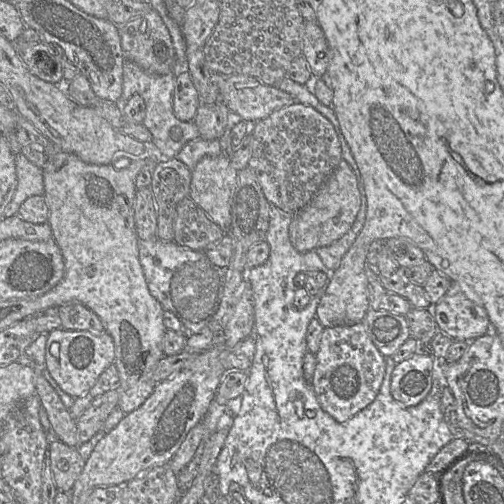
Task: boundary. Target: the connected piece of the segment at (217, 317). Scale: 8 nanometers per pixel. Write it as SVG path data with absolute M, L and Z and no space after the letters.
M158 237L150 240L139 239L138 251L150 293L165 310L170 311L180 320L184 332L222 333L221 319L237 300L234 292L224 295L227 268L213 264L204 252L183 247L175 241L162 241Z

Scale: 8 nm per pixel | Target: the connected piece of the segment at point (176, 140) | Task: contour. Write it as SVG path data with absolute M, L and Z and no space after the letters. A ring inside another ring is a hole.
M127 57L123 63L122 99L129 100L133 95L139 95L146 107L145 118L142 122L152 135L152 144L161 154L150 160L157 162L174 158L189 141L200 137L194 121L183 122L177 119L173 111L172 95L175 86L175 75L155 75L146 72Z

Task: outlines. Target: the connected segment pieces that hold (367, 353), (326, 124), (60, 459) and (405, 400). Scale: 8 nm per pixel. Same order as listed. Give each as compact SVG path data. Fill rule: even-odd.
M365 322L324 327L316 352L311 385L321 408L338 422L346 422L376 398L386 370L386 357L367 332Z
M294 101L291 105L283 107L254 123L248 167L254 172L269 203L284 212L295 214L307 205L342 159L341 145L333 125L326 117L310 106Z
M52 437L48 444L48 457L54 482L58 490L71 493L83 471L86 460L71 447Z
M416 353L398 363L393 371L391 394L406 406L421 403L433 386L433 355Z

